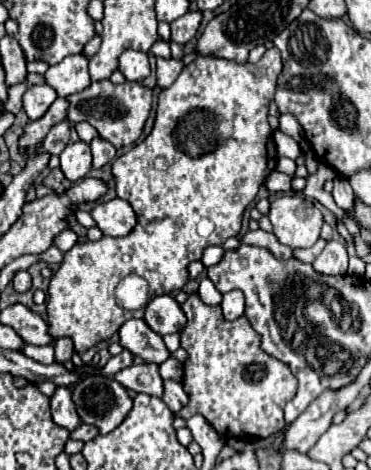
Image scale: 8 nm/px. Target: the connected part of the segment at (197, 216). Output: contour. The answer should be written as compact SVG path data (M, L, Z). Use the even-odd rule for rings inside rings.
M275 46L269 48L257 64L239 64L223 58L201 56L187 64L179 78L161 92L153 132L113 162L117 196L131 204L137 214L137 226L123 238L103 236L97 242L77 242L65 254L61 268L55 272L49 284L47 314L49 332L53 338L73 338L75 352L79 354L103 340L109 340L123 322L141 318L141 312L123 310L115 298L115 288L127 274L145 278L151 294L155 296L171 294L187 284L187 264L201 260L207 246L221 246L227 238L239 236L245 208L253 202L261 182L265 182L265 178L277 166L277 150L267 122L267 112L281 68L281 54ZM179 142L213 142L213 150L193 158L179 148Z

